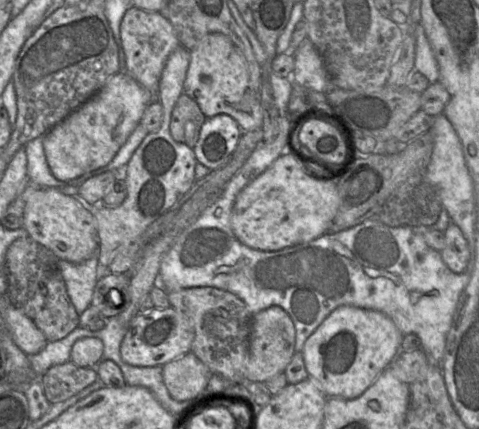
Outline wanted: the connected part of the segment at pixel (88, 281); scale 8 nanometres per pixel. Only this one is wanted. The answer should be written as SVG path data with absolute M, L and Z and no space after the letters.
M97 253L82 263L58 260L67 294L79 315L91 304L93 291L98 281L96 276L97 264Z

